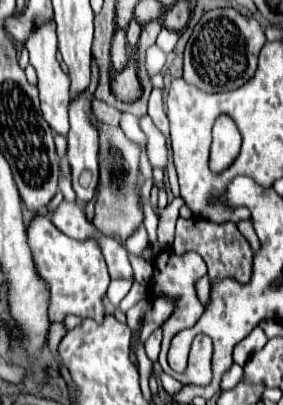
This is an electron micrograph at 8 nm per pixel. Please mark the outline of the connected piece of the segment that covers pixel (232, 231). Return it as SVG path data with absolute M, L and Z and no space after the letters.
M178 218L176 222L176 238L172 244L172 250L176 254L184 254L188 250L198 252L204 262L208 264L208 278L210 282L218 278L236 278L236 282L246 284L252 274L252 250L246 238L238 232L236 224L226 222L226 224L212 224L204 218Z

